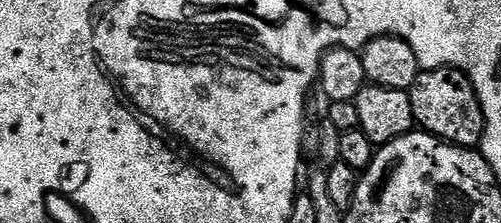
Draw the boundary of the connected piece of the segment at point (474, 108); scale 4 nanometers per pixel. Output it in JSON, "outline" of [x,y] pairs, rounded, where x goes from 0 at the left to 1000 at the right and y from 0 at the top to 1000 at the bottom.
{"outline":[[[898,296],[842,314],[814,408],[826,552],[846,596],[864,601],[904,655],[958,659],[968,610],[968,525],[956,430],[930,332]]]}

